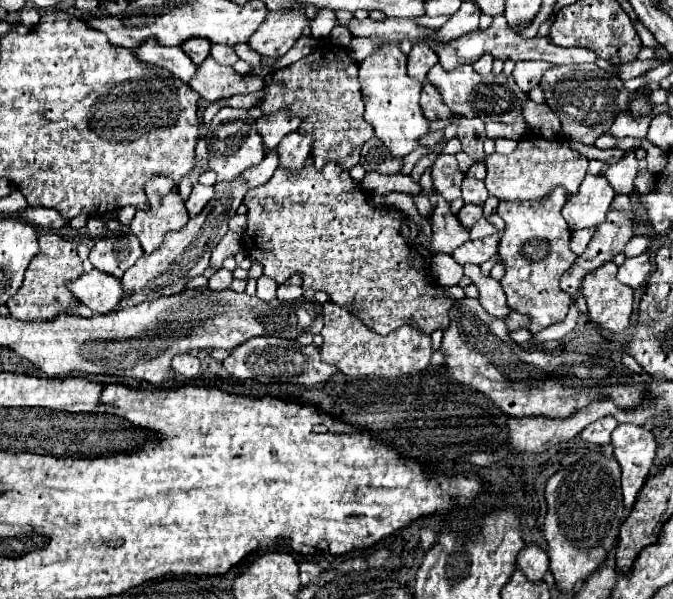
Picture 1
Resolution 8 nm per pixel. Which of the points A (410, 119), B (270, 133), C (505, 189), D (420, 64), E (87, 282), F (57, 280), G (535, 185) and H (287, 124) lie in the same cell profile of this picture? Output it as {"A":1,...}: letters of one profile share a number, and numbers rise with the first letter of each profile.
{"A":1,"B":2,"C":3,"D":4,"E":5,"F":6,"G":3,"H":2}

